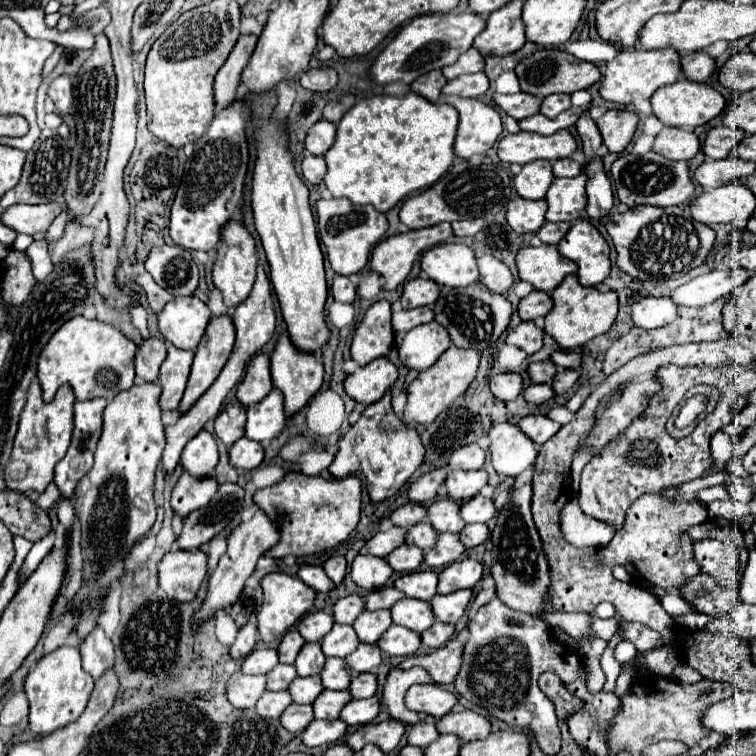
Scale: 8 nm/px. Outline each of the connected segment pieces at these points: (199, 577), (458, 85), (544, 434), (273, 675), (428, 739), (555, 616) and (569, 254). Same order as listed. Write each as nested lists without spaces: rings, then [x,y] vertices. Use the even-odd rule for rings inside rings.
[[[177,550],[159,562],[159,586],[177,602],[195,598],[207,574],[207,554],[201,550]]]
[[[477,72],[477,74],[463,74],[461,78],[449,80],[443,88],[443,94],[455,94],[455,96],[469,96],[469,98],[477,98],[481,94],[485,94],[489,88],[489,80],[485,76],[485,72]]]
[[[529,414],[529,416],[521,418],[519,428],[521,428],[537,446],[541,446],[543,442],[547,442],[549,438],[553,438],[553,436],[559,432],[561,424],[553,422],[553,420],[547,418],[547,416],[541,416],[541,414]]]
[[[277,664],[277,670],[271,670],[267,676],[267,690],[287,690],[295,678],[297,678],[295,666]]]
[[[421,714],[421,720],[411,728],[407,742],[411,746],[419,746],[419,748],[427,748],[433,740],[437,740],[439,730],[437,730],[437,720],[431,714]]]
[[[549,612],[543,620],[551,626],[561,626],[571,638],[583,638],[589,628],[589,614],[565,614],[565,612]]]
[[[577,220],[565,238],[557,244],[557,250],[565,258],[577,262],[577,278],[581,286],[597,286],[611,272],[609,246],[597,228],[587,220]]]

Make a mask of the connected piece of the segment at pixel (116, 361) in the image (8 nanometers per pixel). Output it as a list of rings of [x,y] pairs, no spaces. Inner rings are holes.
[[[85,316],[71,318],[53,334],[37,362],[37,378],[43,388],[43,400],[51,402],[63,384],[71,384],[77,400],[91,400],[99,396],[111,400],[133,386],[135,354],[137,344],[111,324],[87,320]]]

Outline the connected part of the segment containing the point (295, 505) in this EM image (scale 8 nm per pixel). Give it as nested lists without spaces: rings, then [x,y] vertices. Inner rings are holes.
[[[289,472],[279,484],[259,490],[253,500],[261,510],[265,510],[271,518],[277,518],[281,524],[281,538],[267,552],[267,556],[309,556],[337,548],[355,530],[361,512],[361,480],[355,476],[343,480],[325,480],[321,476]]]

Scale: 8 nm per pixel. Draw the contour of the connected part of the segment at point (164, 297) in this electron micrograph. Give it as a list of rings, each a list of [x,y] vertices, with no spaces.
[[[147,272],[135,276],[135,280],[137,280],[137,282],[141,284],[141,288],[145,290],[147,302],[149,302],[149,306],[153,308],[155,314],[161,314],[161,310],[165,308],[165,304],[173,300],[173,294],[169,294],[169,292],[167,292],[165,288],[161,288],[161,286],[157,286]]]

